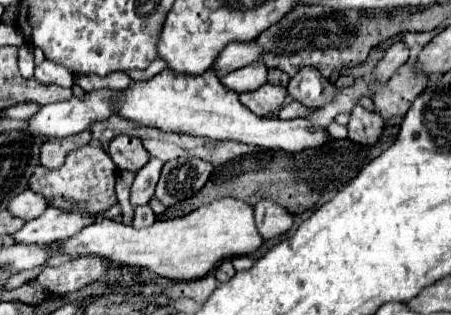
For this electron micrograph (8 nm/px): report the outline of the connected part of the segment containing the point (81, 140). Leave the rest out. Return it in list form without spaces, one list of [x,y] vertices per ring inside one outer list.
[[[85,129],[79,135],[73,137],[65,137],[65,139],[49,139],[41,145],[41,165],[49,167],[49,169],[57,169],[63,165],[67,153],[87,145],[91,141],[91,129]]]

